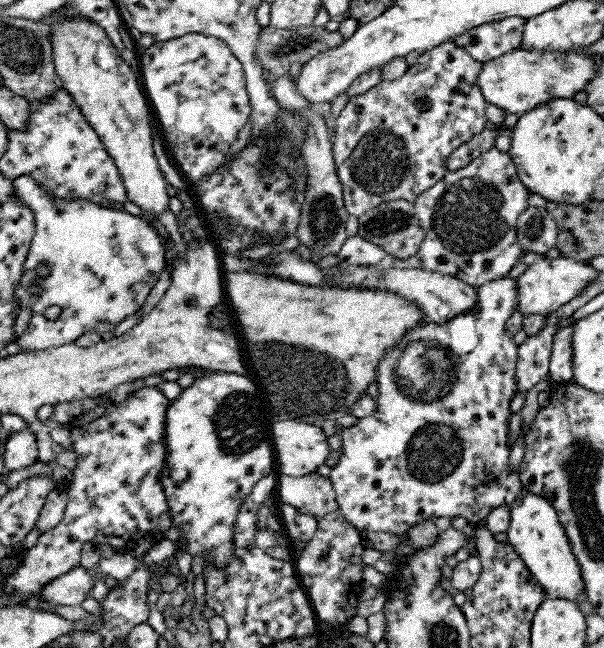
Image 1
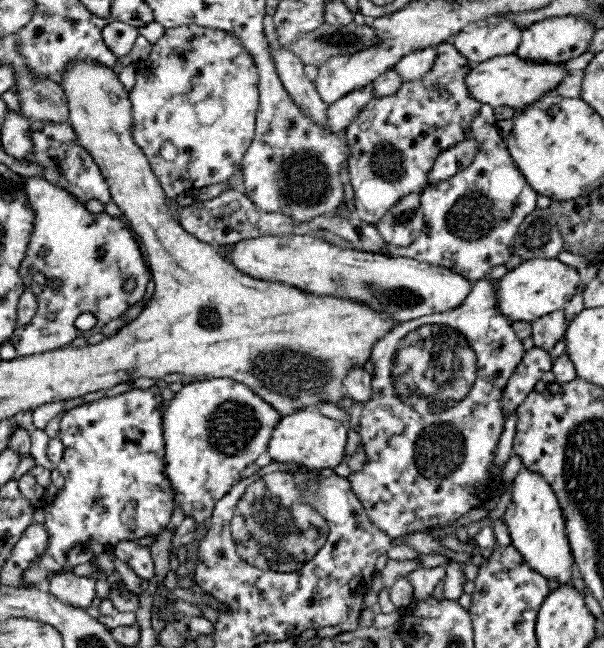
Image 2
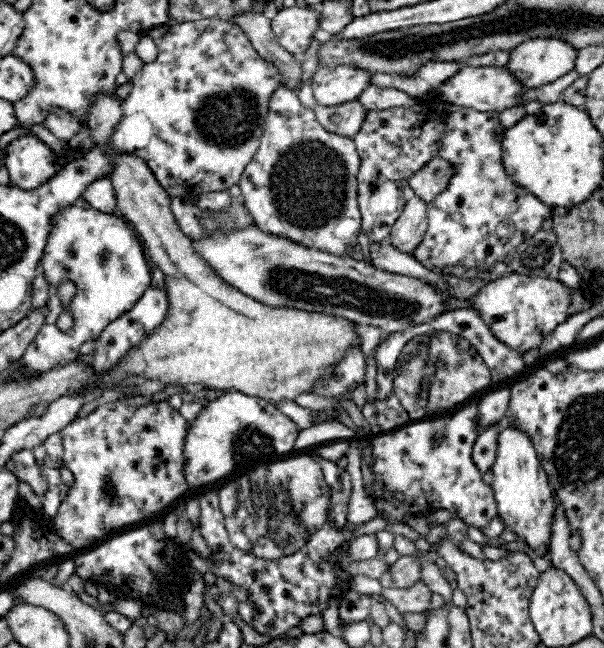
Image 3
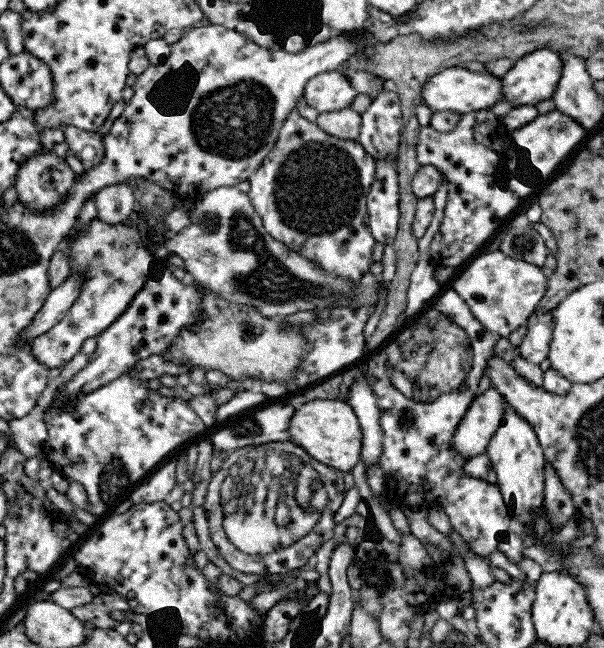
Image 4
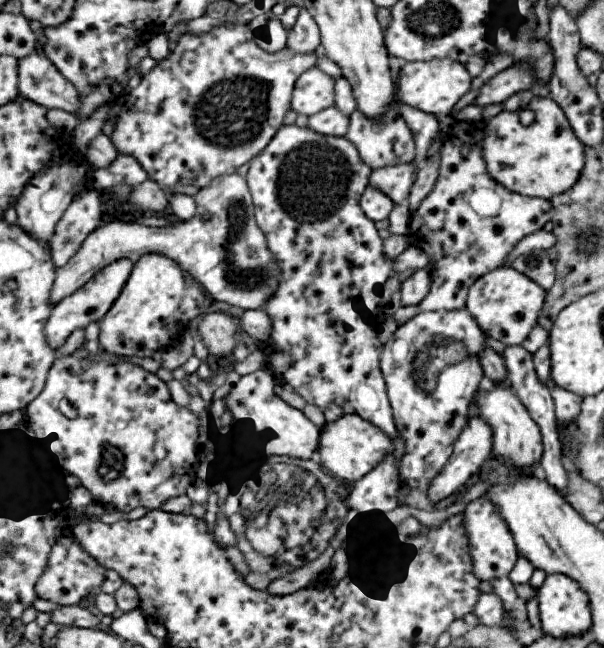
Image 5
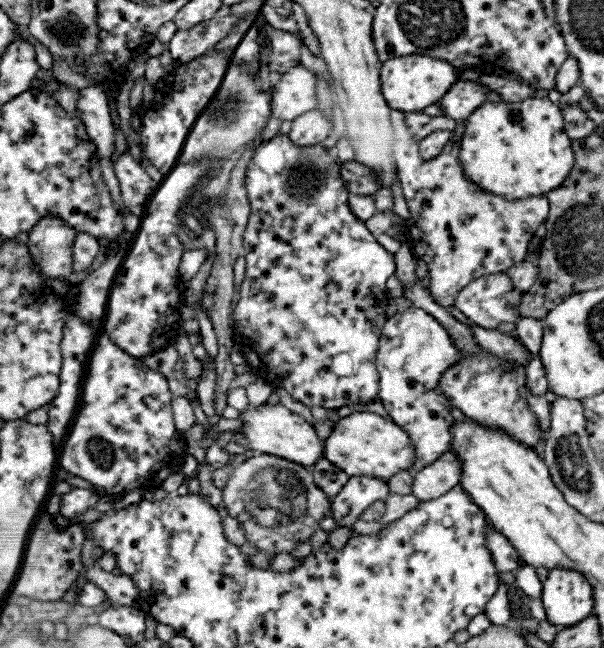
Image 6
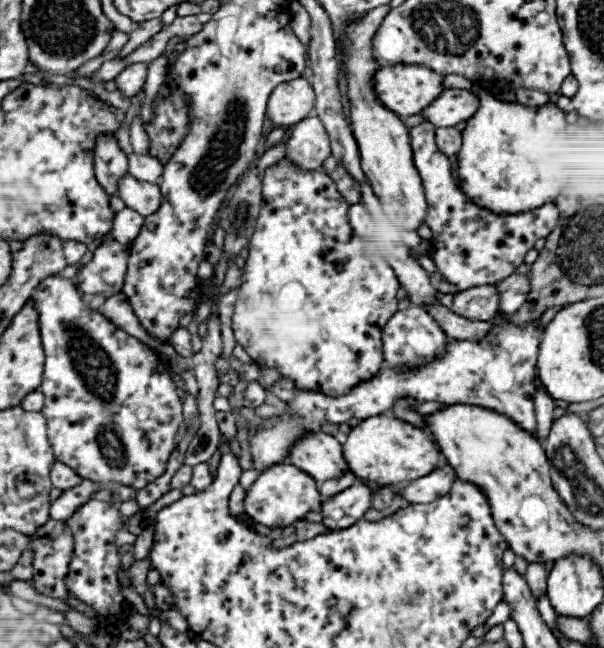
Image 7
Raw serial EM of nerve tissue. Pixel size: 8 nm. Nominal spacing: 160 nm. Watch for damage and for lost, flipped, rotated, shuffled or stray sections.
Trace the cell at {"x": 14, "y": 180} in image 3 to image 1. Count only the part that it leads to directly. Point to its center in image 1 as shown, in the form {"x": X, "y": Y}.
{"x": 13, "y": 111}

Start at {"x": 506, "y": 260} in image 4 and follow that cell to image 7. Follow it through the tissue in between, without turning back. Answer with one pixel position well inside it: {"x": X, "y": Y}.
{"x": 478, "y": 303}

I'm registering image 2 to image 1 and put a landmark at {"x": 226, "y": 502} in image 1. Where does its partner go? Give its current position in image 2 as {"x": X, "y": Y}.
{"x": 212, "y": 506}

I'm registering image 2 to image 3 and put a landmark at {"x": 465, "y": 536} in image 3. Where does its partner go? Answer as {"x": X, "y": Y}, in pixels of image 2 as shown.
{"x": 471, "y": 548}

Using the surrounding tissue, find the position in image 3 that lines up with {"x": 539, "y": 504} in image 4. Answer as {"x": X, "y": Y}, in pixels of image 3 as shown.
{"x": 536, "y": 495}

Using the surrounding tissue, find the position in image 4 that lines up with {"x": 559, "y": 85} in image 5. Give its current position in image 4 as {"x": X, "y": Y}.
{"x": 570, "y": 98}

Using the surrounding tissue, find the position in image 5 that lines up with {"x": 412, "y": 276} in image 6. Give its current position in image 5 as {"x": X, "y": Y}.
{"x": 421, "y": 280}

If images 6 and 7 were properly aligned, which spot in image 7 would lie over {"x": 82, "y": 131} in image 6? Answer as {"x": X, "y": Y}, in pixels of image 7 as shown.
{"x": 72, "y": 126}

